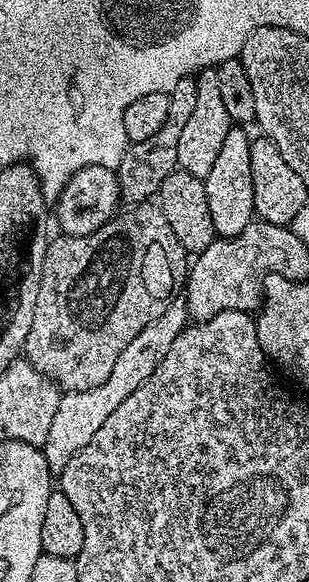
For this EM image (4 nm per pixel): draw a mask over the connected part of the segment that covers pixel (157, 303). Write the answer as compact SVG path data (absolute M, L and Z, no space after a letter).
M158 203L136 204L123 211L93 234L56 235L56 240L54 237L45 250L37 310L33 310L25 358L41 370L41 374L55 381L63 392L84 392L101 386L105 378L113 374L113 365L121 358L121 350L125 350L149 322L165 314L187 279L189 254L181 242L177 242L177 234L173 234L173 226L169 226Z

